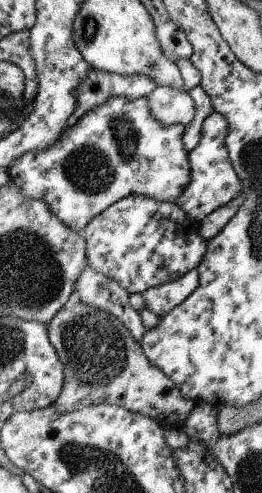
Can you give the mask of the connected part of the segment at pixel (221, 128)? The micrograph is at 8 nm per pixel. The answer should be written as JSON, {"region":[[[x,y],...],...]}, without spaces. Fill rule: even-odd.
{"region":[[[214,112],[204,123],[204,137],[195,150],[190,153],[190,167],[192,168],[192,182],[187,186],[182,197],[174,202],[179,205],[193,219],[201,222],[209,214],[213,214],[219,207],[226,206],[233,198],[237,198],[242,191],[242,180],[231,163],[230,150],[226,146],[230,122],[226,116]]]}

